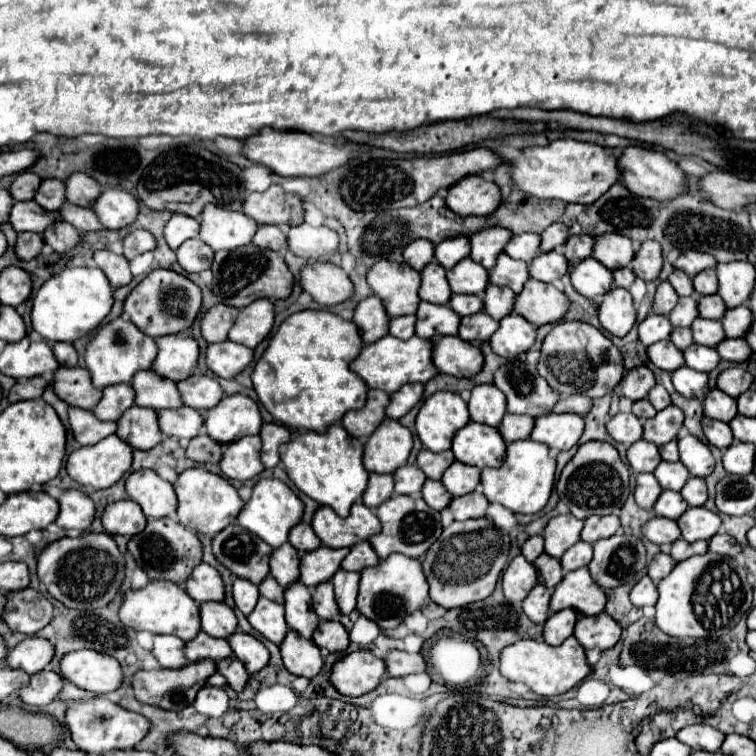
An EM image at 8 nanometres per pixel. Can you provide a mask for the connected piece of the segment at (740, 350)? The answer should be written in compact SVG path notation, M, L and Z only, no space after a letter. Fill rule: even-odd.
M724 339L724 341L720 341L716 345L716 351L720 353L722 359L736 361L736 363L746 361L752 355L750 349L746 347L746 341L744 339Z

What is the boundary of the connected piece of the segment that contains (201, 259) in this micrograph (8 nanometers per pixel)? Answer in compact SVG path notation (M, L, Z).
M188 239L184 241L178 249L178 263L186 273L198 273L204 269L210 269L212 263L212 249L206 247L206 243L202 243L200 239Z

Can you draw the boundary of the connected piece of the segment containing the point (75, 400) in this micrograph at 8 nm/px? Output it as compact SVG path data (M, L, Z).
M58 367L52 379L54 393L72 407L94 409L100 401L100 389L90 381L90 373L84 367Z

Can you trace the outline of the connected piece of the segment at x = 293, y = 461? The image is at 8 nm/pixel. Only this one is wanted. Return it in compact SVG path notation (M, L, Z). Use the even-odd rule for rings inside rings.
M340 423L330 425L324 433L304 431L296 439L280 445L280 459L290 481L318 505L332 507L340 517L346 517L350 505L356 503L368 483L368 471L362 465L362 441L346 433Z

